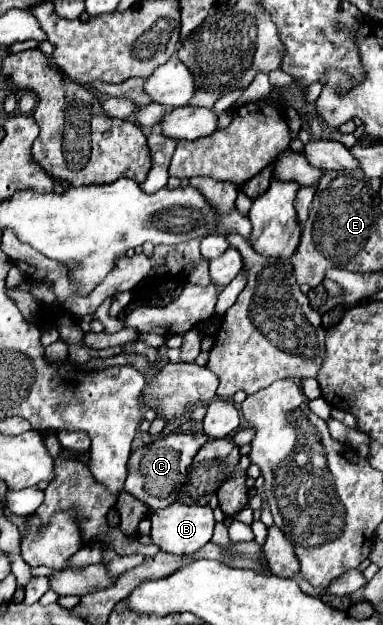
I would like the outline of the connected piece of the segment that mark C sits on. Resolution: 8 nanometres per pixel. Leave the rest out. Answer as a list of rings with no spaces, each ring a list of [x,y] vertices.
[[[170,433],[168,437],[162,437],[150,445],[132,449],[128,459],[128,477],[124,483],[124,491],[146,503],[152,511],[172,505],[176,501],[172,493],[184,483],[188,465],[192,463],[198,449],[208,441],[210,437],[206,433]]]

